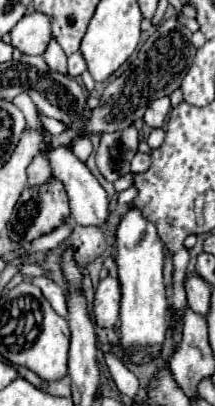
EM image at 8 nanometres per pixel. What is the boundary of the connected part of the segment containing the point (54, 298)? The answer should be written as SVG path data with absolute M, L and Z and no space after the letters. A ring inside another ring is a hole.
M41 275L41 277L33 277L31 283L37 285L37 287L43 291L43 295L45 295L47 301L51 303L51 307L53 307L61 317L67 317L67 305L65 305L63 289L61 289L53 279L49 279L47 275Z

